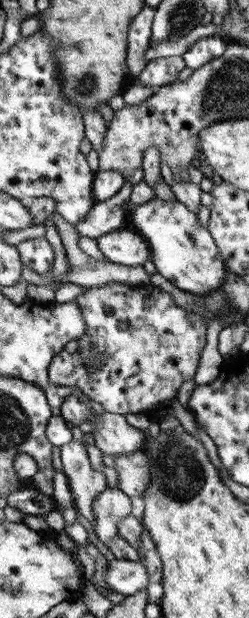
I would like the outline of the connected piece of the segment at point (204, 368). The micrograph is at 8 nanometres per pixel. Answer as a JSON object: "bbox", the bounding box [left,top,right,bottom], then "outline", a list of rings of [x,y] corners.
{"bbox":[194,317,227,386],"outline":[[[215,317],[209,319],[207,327],[207,343],[205,349],[202,351],[202,359],[199,362],[198,373],[194,375],[195,386],[201,384],[211,384],[218,378],[220,372],[227,364],[224,361],[224,356],[218,350],[218,333],[223,329],[223,319]]]}

